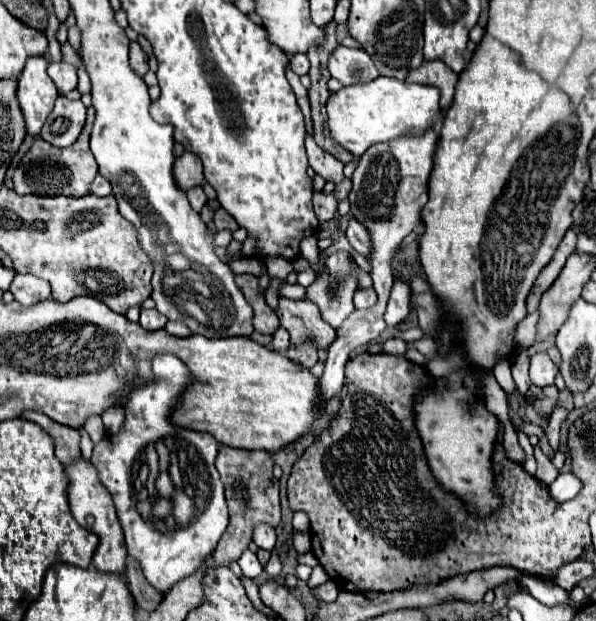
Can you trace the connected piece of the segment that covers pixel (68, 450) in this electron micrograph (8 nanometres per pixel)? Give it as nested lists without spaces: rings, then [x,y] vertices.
[[[25,412],[23,418],[39,424],[55,440],[55,456],[61,460],[61,464],[75,464],[79,460],[77,458],[77,456],[81,456],[79,430],[57,424],[55,420],[49,420],[49,416],[45,416],[41,412]]]

